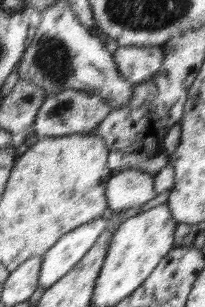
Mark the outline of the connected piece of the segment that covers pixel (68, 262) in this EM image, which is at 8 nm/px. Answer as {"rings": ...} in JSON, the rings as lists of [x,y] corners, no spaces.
{"rings":[[[100,217],[74,228],[58,240],[42,256],[39,286],[48,289],[64,277],[86,255],[109,224],[107,217]]]}

